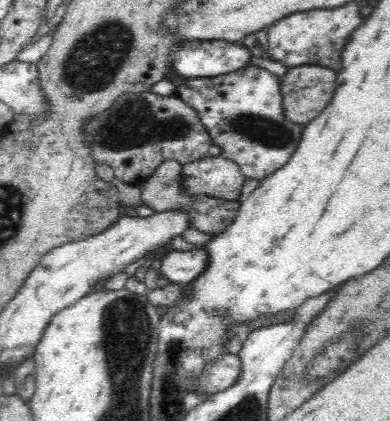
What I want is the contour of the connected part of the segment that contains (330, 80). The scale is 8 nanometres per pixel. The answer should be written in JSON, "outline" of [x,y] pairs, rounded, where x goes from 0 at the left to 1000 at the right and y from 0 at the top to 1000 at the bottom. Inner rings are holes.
{"outline":[[[777,154],[738,162],[718,185],[715,221],[728,280],[764,299],[797,292],[844,249],[859,214],[862,171],[818,154]]]}

